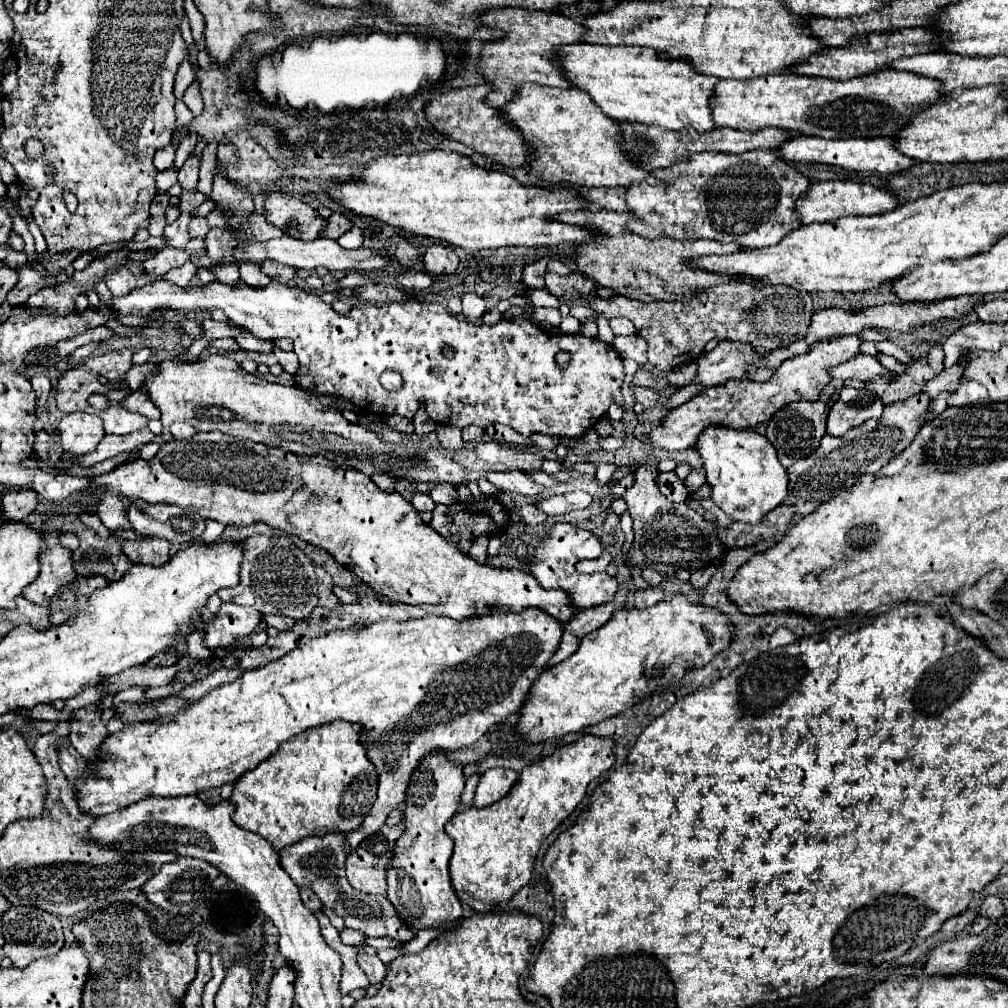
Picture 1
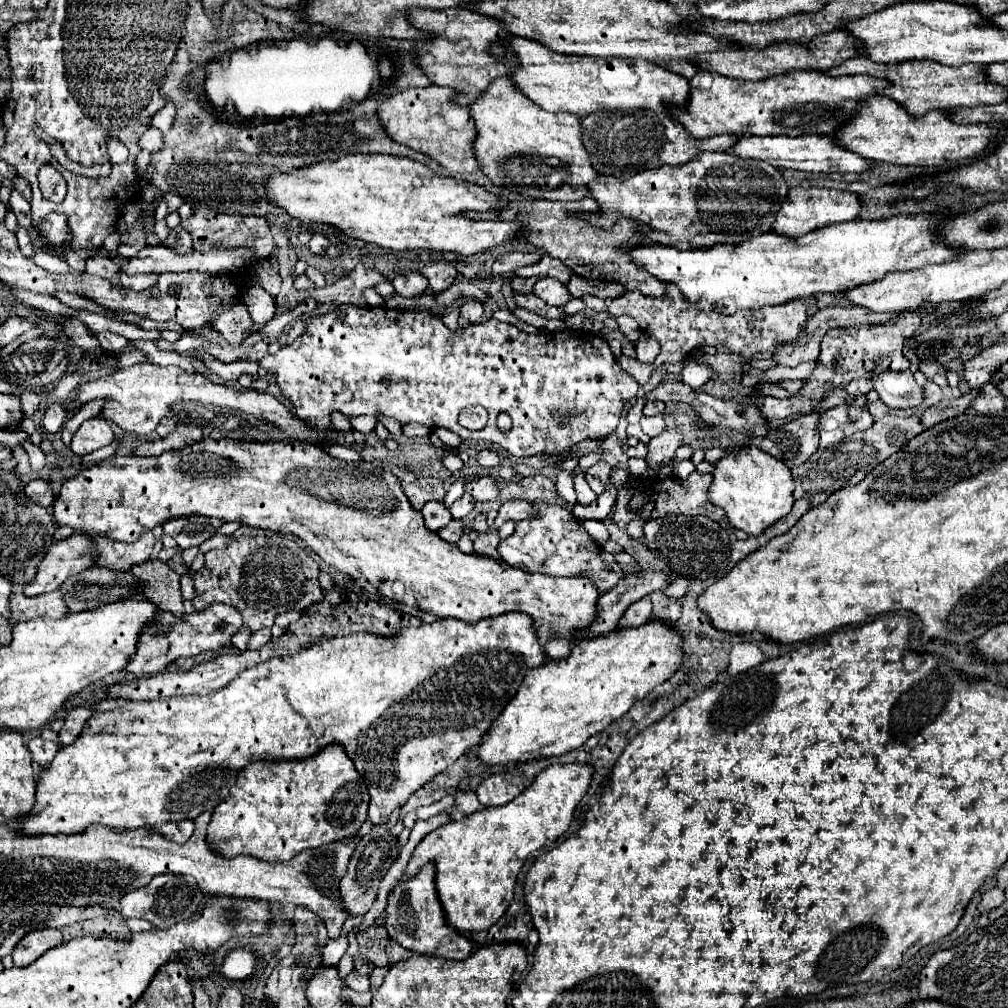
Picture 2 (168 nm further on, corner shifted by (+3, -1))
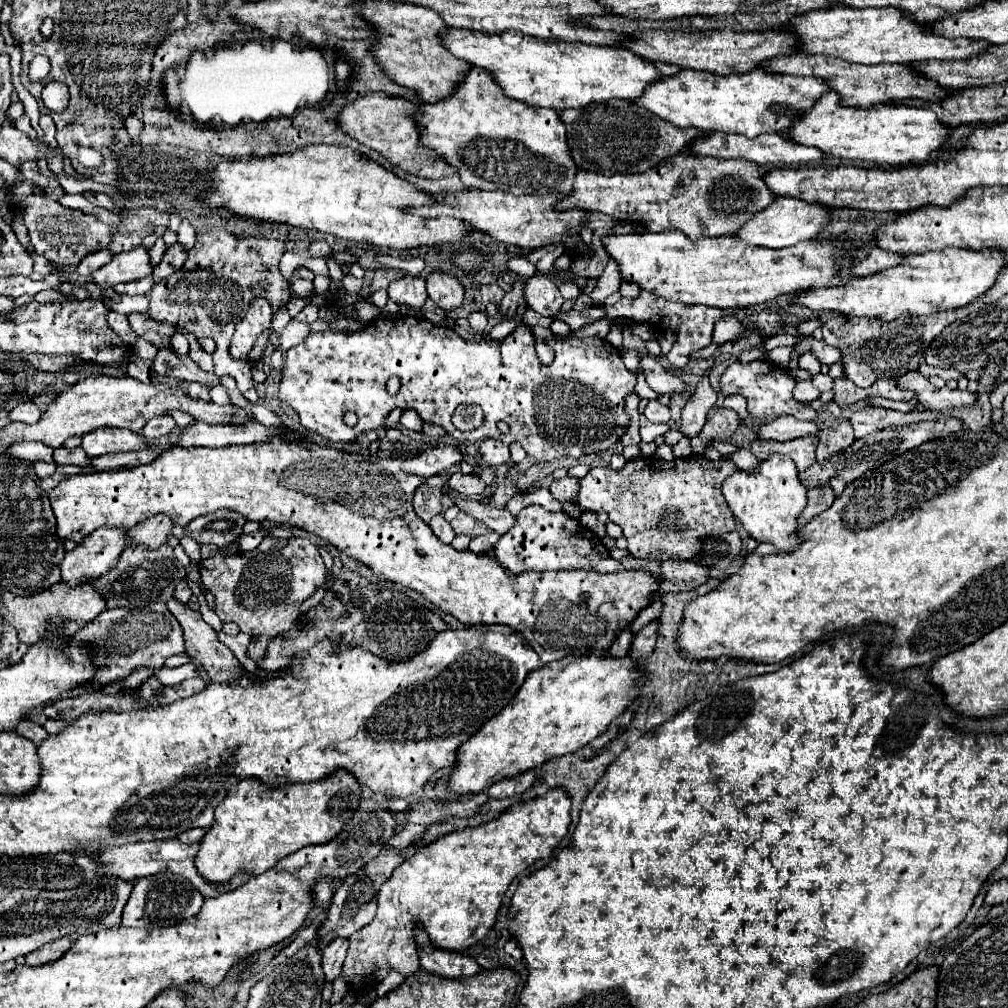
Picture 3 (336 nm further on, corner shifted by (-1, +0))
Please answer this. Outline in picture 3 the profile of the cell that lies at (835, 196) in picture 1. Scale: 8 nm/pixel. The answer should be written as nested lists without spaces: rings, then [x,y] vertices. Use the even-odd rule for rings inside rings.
[[[777,198],[769,208],[761,210],[755,214],[755,218],[751,218],[739,232],[737,238],[741,238],[743,242],[751,244],[751,246],[767,246],[767,248],[785,248],[785,246],[793,246],[799,244],[803,240],[811,240],[815,238],[827,224],[831,222],[831,210],[821,206],[821,204],[813,204],[813,202],[801,202],[797,198]]]

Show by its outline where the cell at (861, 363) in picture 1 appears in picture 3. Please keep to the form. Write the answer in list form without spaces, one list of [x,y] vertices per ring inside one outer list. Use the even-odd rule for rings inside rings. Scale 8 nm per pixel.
[[[919,372],[903,374],[895,380],[895,384],[901,390],[911,390],[917,398],[917,404],[921,408],[929,408],[929,410],[945,410],[945,408],[955,408],[955,406],[975,402],[975,394],[971,394],[969,390],[949,390],[947,386],[935,388]]]

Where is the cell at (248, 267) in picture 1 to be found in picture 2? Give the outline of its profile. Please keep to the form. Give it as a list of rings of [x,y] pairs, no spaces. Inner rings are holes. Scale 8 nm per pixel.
[[[249,283],[249,287],[243,293],[243,301],[245,301],[251,321],[253,321],[249,331],[263,329],[265,323],[275,317],[275,299],[263,287]]]

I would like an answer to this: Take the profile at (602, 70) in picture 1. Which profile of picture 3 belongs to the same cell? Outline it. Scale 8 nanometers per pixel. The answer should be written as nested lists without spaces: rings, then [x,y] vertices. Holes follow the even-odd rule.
[[[451,28],[443,38],[445,48],[453,56],[489,70],[503,88],[505,96],[527,102],[529,106],[553,108],[557,112],[611,98],[635,100],[643,94],[649,82],[663,78],[655,64],[623,48],[585,46],[579,42],[541,42],[539,38],[529,36],[521,36],[521,42],[511,46],[505,42],[503,34],[487,34],[465,28]]]

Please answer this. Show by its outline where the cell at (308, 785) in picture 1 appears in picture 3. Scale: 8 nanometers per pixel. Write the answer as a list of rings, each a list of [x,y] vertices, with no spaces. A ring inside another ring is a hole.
[[[339,768],[323,780],[289,784],[279,788],[267,788],[265,782],[257,778],[245,778],[235,788],[229,790],[227,798],[215,808],[215,820],[207,834],[201,840],[201,848],[195,858],[199,874],[209,882],[229,882],[235,872],[245,870],[251,874],[263,874],[273,868],[281,858],[309,846],[309,844],[327,844],[343,830],[343,816],[353,816],[361,802],[361,784],[347,770]]]

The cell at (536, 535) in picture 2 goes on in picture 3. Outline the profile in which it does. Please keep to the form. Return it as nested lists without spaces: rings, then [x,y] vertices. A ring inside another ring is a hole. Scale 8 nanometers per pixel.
[[[539,504],[527,506],[517,514],[515,526],[499,538],[495,544],[497,560],[511,572],[525,570],[594,570],[601,573],[619,572],[624,569],[621,563],[613,559],[599,536],[585,528],[579,520],[571,518],[563,510],[549,512]]]

